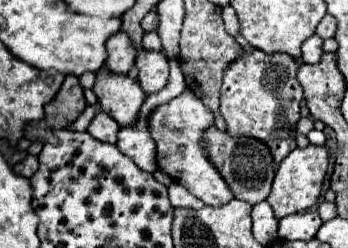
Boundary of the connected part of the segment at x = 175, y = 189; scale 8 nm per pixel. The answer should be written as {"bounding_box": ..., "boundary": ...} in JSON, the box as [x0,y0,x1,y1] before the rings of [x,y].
{"bounding_box":[169,182,205,208],"boundary":[[[175,182],[169,186],[169,200],[175,208],[177,206],[185,206],[185,208],[203,208],[205,206],[199,198],[195,198],[189,190],[185,190],[181,184],[175,184]]]}

